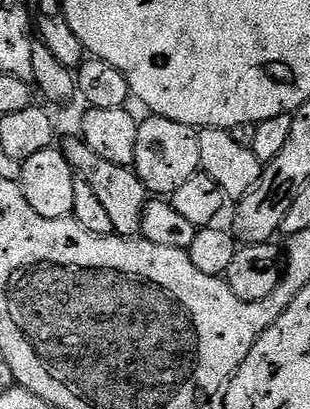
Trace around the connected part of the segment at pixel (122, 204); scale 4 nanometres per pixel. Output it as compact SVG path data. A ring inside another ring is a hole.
M73 134L59 144L63 158L73 167L78 180L87 182L91 190L99 197L100 204L106 208L111 217L111 226L118 236L133 238L141 230L141 213L145 210L147 193L143 182L137 177L132 167L115 166L115 162L107 162L107 158L99 158L91 146L87 146L80 135Z

